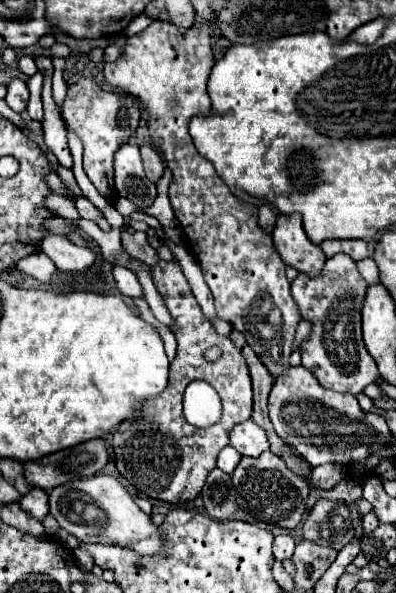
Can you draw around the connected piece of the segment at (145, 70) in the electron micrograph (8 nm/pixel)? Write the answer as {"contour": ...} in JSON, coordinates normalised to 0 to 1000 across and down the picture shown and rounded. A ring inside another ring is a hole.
{"contour":[[[386,34],[366,54],[321,64],[311,91],[290,105],[265,108],[260,128],[270,142],[295,145],[311,155],[351,165],[376,182],[381,189],[376,223],[381,223],[386,243],[412,253],[422,280],[437,290],[437,304],[427,314],[427,337],[432,337],[442,368],[452,371],[477,405],[477,415],[482,415],[477,425],[497,435],[513,455],[513,469],[543,503],[548,533],[583,543],[588,553],[598,553],[619,567],[624,580],[644,590],[659,610],[699,637],[705,631],[715,631],[715,624],[730,621],[735,583],[740,583],[750,546],[760,540],[750,513],[740,509],[740,499],[730,492],[730,472],[720,469],[720,445],[694,425],[684,398],[674,398],[649,378],[649,361],[654,361],[649,347],[619,344],[578,324],[573,310],[543,293],[543,283],[518,266],[503,263],[472,223],[472,209],[482,196],[523,192],[533,182],[533,169],[523,162],[523,132],[543,105],[533,91],[533,67],[538,67],[533,37],[523,37],[503,51],[487,44],[467,54],[427,37]]]}

